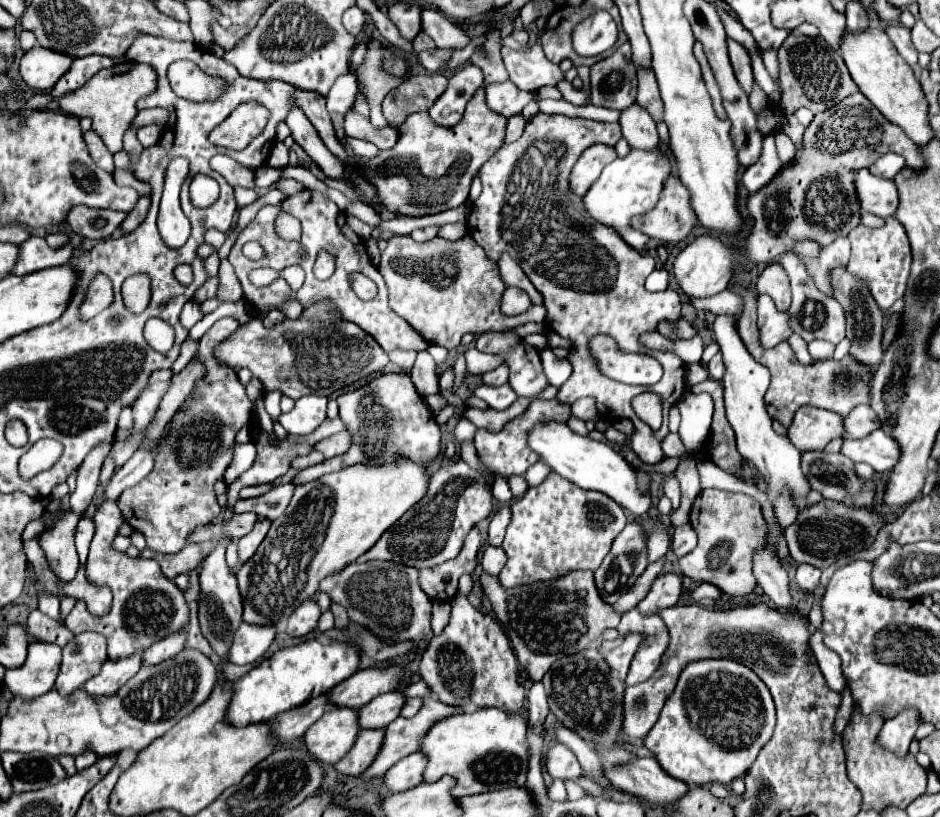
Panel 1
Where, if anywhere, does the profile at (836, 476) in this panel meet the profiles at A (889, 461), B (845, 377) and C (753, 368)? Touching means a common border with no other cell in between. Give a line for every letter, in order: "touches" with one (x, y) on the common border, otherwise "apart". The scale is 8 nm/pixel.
A: touches (847, 456)
B: apart
C: touches (802, 471)

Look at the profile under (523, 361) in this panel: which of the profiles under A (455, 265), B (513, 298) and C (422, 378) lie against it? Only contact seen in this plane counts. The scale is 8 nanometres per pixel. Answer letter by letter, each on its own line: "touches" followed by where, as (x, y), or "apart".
A: touches (491, 331)
B: apart
C: apart

